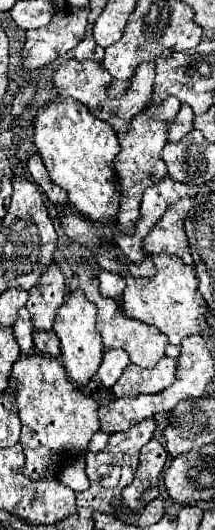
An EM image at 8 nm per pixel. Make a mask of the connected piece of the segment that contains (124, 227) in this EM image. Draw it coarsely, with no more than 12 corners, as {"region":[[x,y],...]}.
{"region":[[181,103],[133,116],[117,134],[117,232],[133,234],[143,190],[167,176],[161,150]]}

